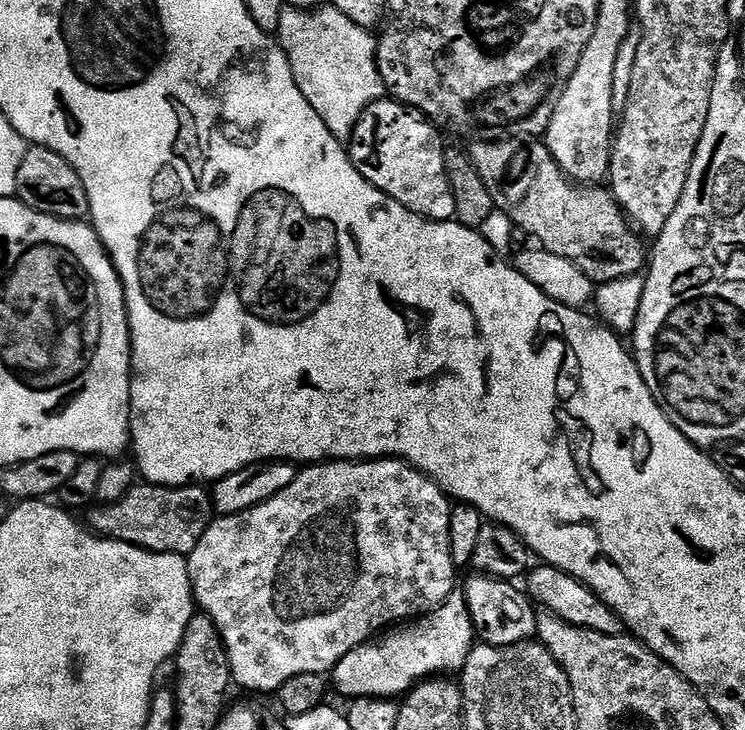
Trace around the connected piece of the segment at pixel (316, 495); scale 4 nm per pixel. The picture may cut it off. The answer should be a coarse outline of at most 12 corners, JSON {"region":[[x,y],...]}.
{"region":[[395,458],[301,467],[188,561],[233,681],[328,674],[457,587]]}

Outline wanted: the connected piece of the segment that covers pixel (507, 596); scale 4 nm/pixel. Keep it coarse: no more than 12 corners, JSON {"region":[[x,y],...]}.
{"region":[[515,583],[462,584],[479,643],[527,644],[537,609]]}

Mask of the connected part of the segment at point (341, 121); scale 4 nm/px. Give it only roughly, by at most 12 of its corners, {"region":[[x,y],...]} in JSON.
{"region":[[331,6],[285,7],[278,43],[326,130],[385,99],[377,37]]}

